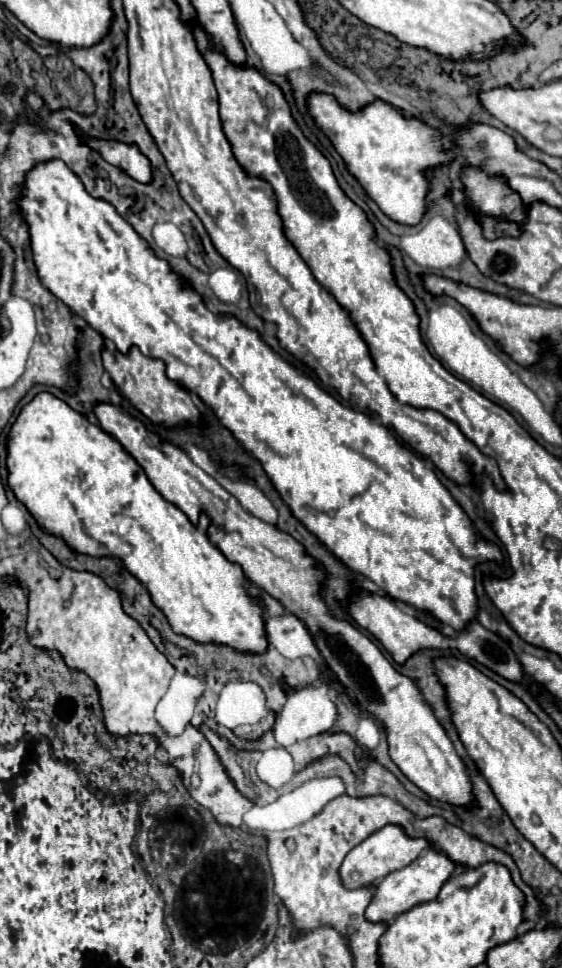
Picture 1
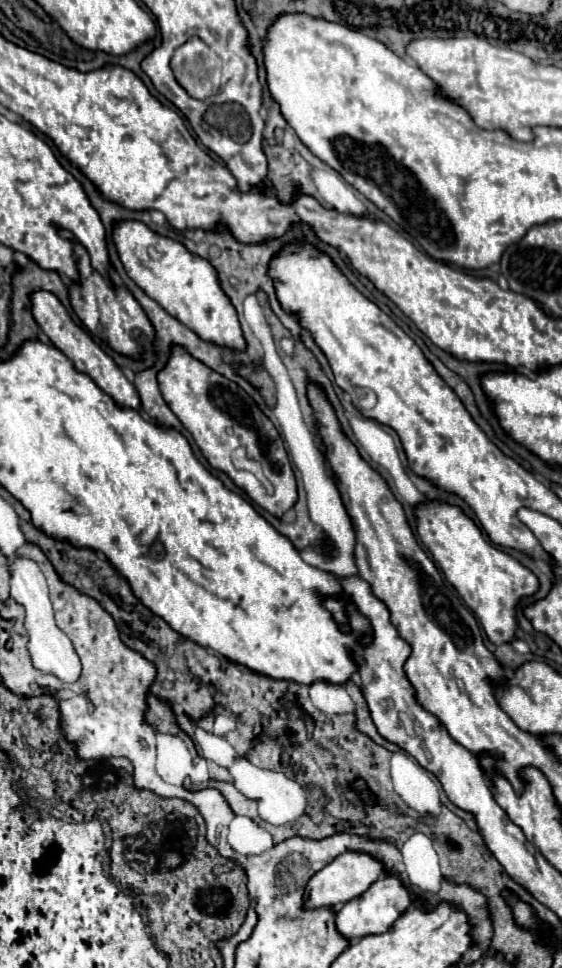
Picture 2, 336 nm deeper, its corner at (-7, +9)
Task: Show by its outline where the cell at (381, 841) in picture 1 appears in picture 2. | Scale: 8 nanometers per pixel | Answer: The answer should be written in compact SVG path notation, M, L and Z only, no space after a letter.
M346 851L346 853L338 855L332 863L328 863L322 871L318 871L308 881L304 905L308 909L314 909L314 907L338 907L338 905L362 895L378 879L378 871L382 871L382 869L384 869L384 863L378 861L374 855L358 853L358 851Z

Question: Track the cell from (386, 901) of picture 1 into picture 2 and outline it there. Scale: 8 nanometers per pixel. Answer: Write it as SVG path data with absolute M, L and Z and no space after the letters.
M386 873L376 883L372 883L366 893L350 899L336 913L336 927L346 939L358 939L364 935L382 933L382 931L388 931L394 925L394 919L398 919L398 915L402 915L402 911L406 911L410 905L412 905L412 895L406 889L406 885L402 883L402 879Z

